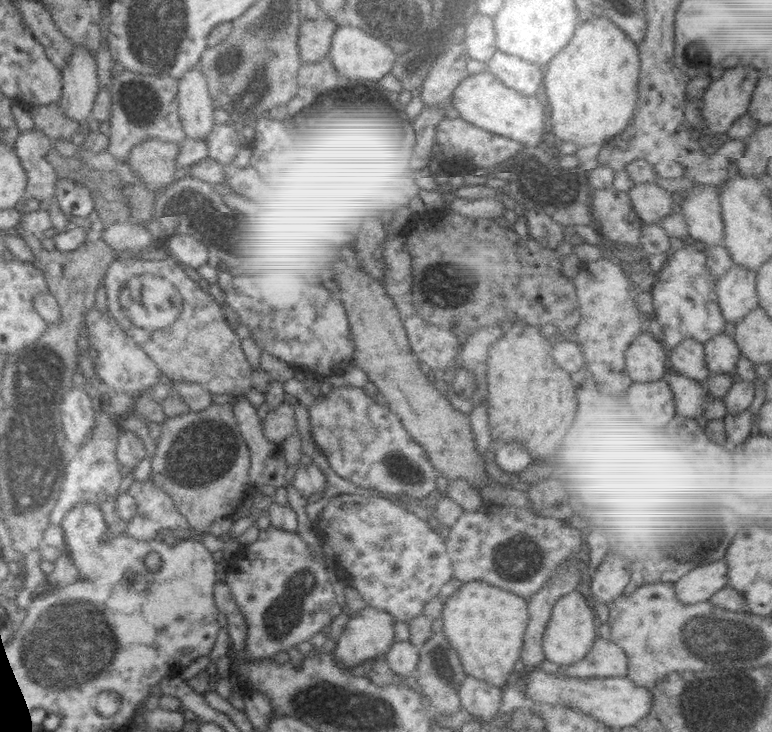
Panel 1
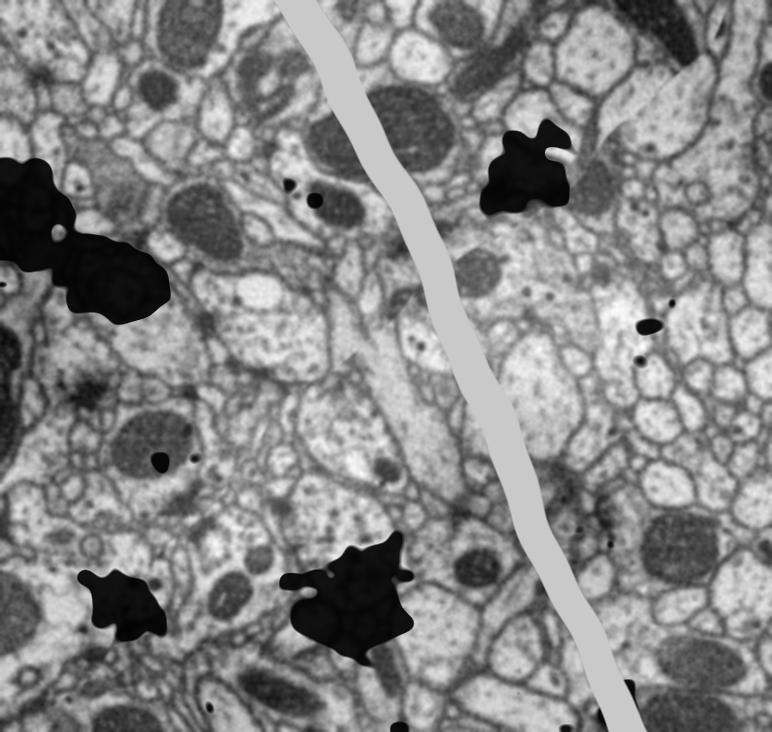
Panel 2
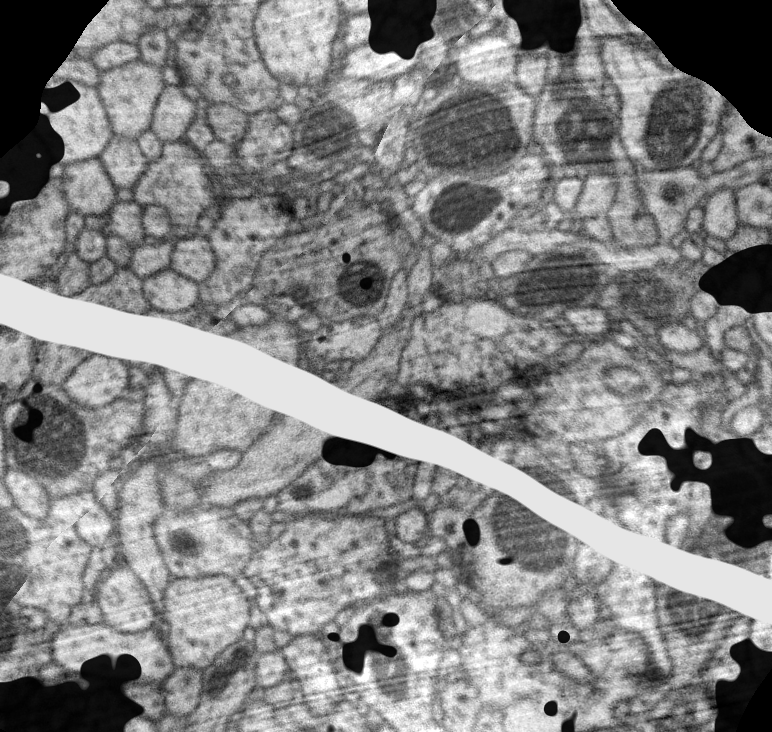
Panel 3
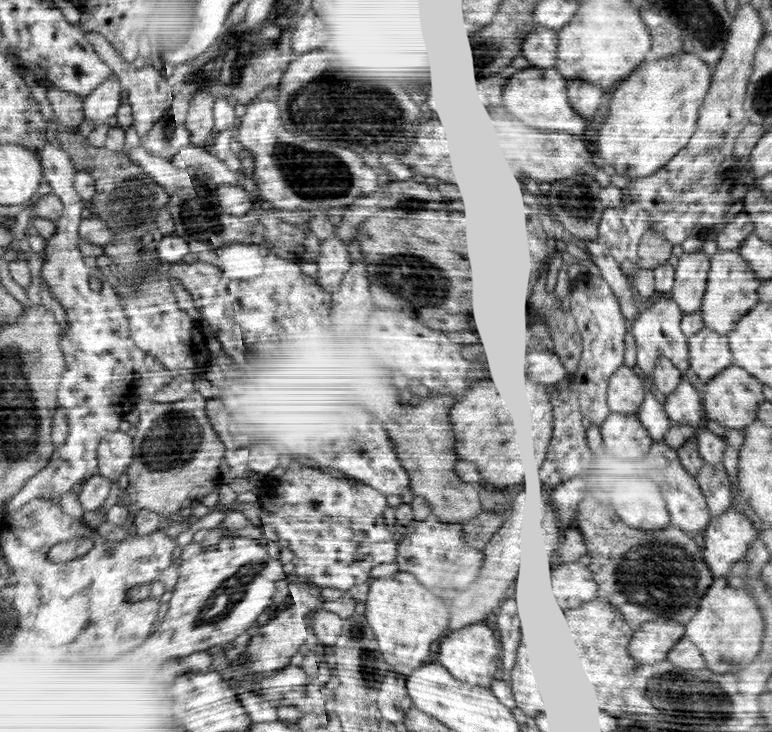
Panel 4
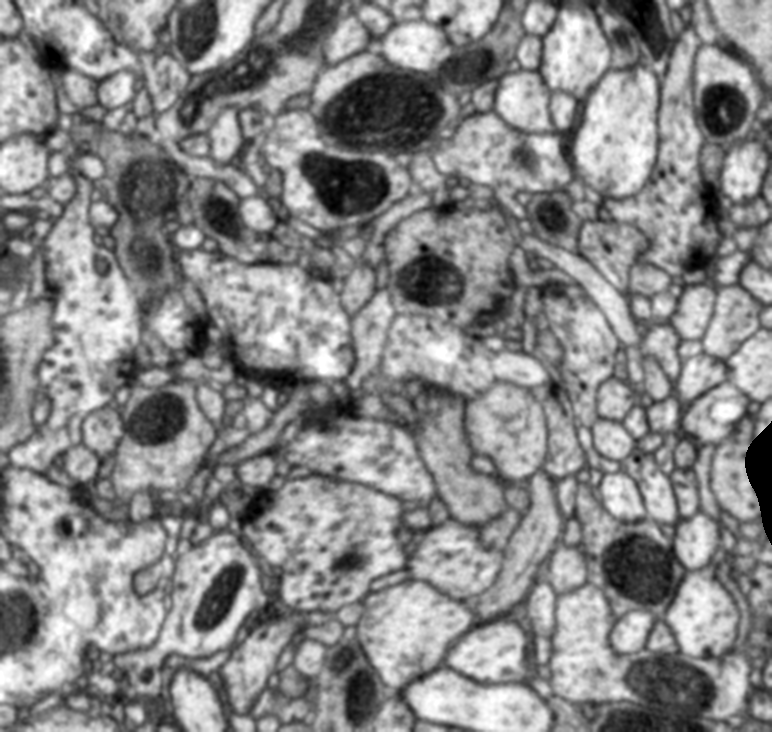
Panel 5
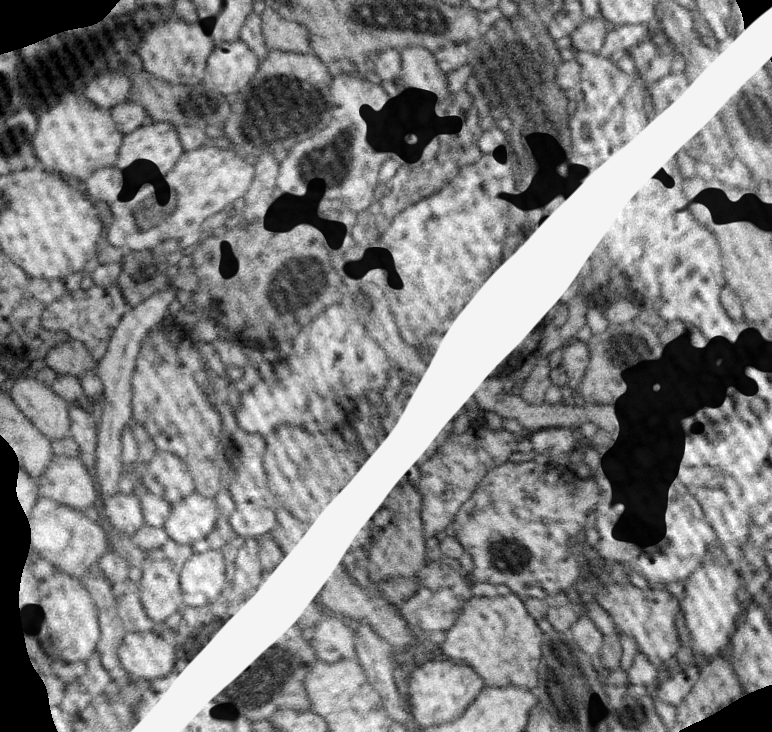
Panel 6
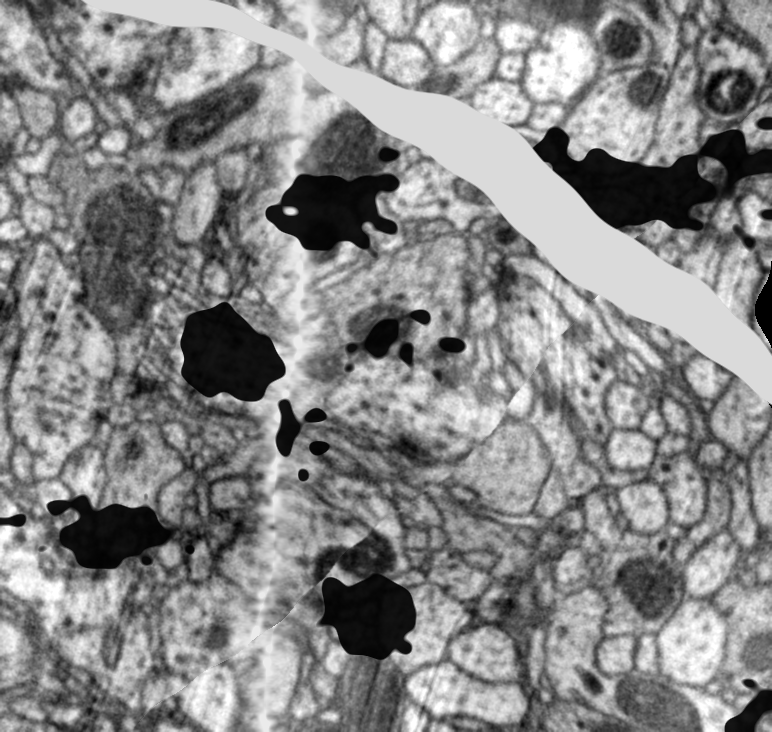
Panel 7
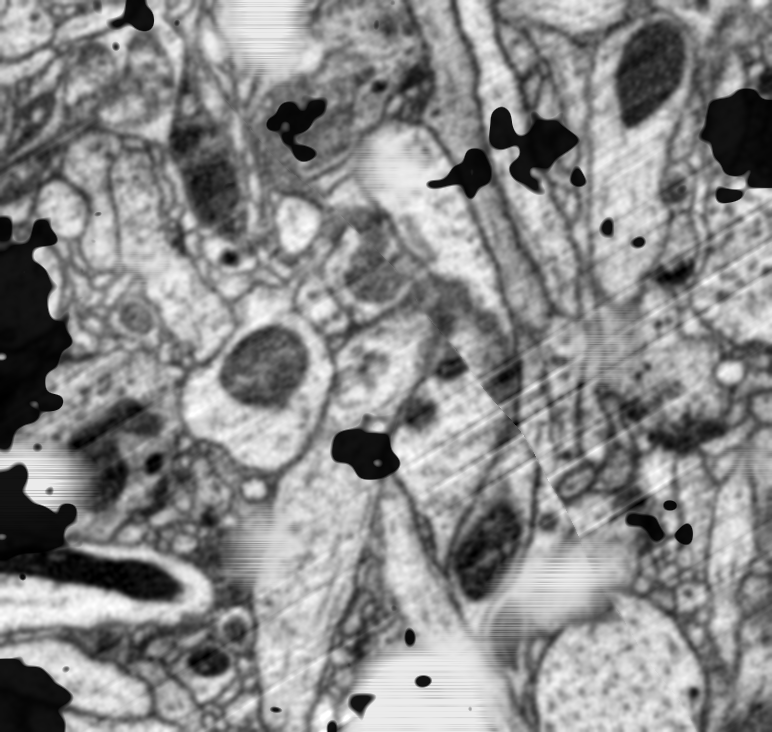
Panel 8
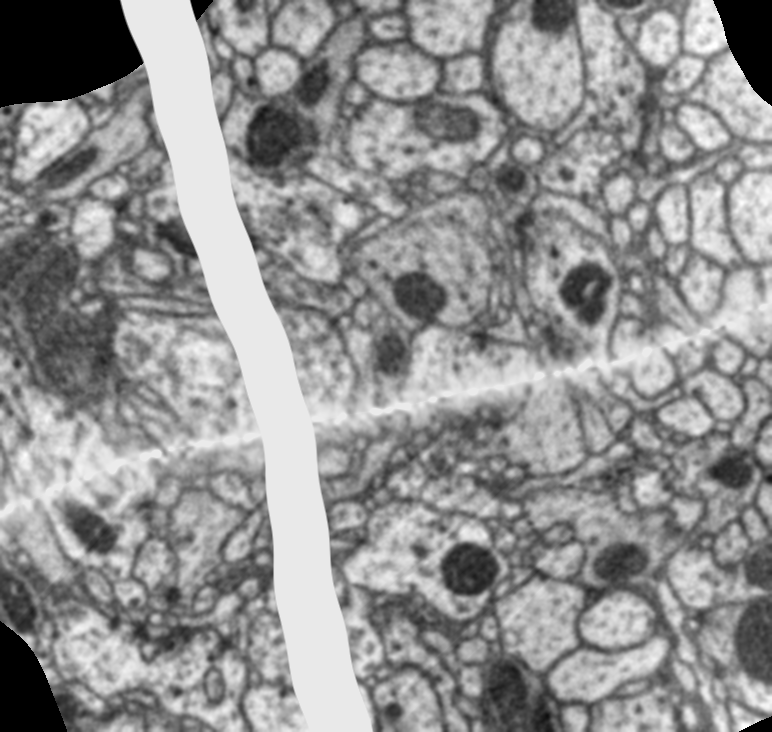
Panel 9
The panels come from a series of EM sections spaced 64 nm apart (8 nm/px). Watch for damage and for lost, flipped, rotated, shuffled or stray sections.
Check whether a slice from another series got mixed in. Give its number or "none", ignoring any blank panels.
8

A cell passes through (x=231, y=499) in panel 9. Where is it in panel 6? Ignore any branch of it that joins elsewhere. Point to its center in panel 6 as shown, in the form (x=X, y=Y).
(x=575, y=360)

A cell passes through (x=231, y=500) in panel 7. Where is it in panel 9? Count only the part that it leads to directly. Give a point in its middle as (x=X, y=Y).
(x=350, y=514)

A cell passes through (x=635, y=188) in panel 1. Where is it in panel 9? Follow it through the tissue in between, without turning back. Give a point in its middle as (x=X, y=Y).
(x=618, y=191)

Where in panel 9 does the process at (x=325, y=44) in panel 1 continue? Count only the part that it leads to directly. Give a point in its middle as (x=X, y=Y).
(x=219, y=97)

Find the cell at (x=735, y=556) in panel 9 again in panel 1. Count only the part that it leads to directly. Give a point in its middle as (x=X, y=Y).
(x=700, y=584)

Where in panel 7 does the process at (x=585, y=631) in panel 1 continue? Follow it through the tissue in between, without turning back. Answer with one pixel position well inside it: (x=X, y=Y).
(x=488, y=652)

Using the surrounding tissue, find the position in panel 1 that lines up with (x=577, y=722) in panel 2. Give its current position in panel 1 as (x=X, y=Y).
(x=639, y=698)

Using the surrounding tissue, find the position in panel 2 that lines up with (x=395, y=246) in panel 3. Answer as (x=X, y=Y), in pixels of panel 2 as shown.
(x=390, y=264)

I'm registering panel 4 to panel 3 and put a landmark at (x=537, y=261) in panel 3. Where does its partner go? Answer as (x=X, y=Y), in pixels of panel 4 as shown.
(x=217, y=190)

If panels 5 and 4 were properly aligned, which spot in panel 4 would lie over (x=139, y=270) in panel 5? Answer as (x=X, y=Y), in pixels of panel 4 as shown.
(x=131, y=286)

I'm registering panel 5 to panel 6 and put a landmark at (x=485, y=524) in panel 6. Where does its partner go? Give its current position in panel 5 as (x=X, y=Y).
(x=363, y=519)

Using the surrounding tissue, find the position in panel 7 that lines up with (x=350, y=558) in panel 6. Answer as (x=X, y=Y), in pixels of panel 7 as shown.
(x=525, y=517)

